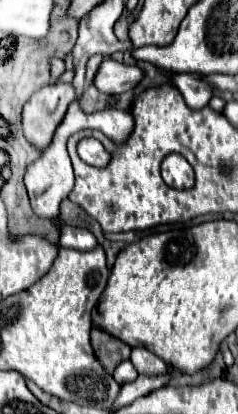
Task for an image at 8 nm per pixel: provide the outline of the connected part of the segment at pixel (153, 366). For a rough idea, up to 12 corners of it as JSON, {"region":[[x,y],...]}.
{"region":[[133,348],[129,360],[137,374],[169,374],[167,364],[145,348]]}

